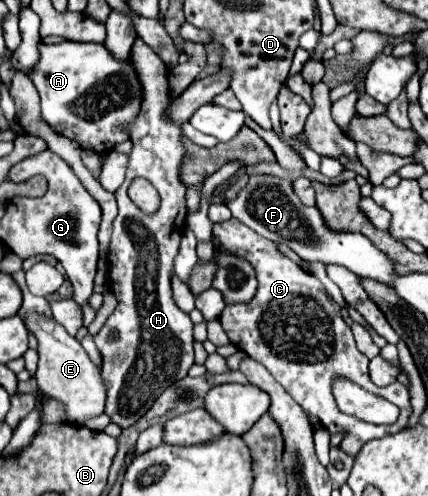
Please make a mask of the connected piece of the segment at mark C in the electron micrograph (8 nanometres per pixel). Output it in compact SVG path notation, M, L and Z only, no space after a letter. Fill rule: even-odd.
M236 219L214 225L212 235L218 241L218 253L232 253L248 259L258 277L258 291L254 299L244 305L228 305L220 315L224 331L238 350L262 363L290 393L290 397L308 415L318 417L330 433L344 433L340 447L352 457L360 453L366 441L394 435L408 427L408 419L412 415L408 389L398 381L378 389L370 381L368 357L356 349L352 331L340 315L340 307L332 301L314 275L306 273L302 267L282 255L272 241L264 241L264 237L252 233L252 229L240 225ZM336 377L344 377L370 393L386 397L400 407L400 419L394 425L372 425L340 413L332 397L332 381L336 381Z

